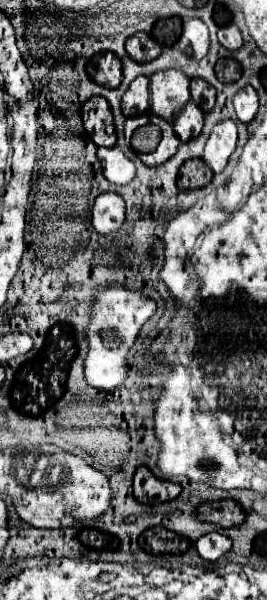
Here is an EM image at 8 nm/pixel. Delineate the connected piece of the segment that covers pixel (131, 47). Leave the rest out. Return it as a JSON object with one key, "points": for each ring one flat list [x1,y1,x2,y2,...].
{"points":[[134,33,128,41,126,41,126,51,132,59,144,63,144,61,152,61,160,55,160,47,156,47,154,39,150,35,144,33]]}

